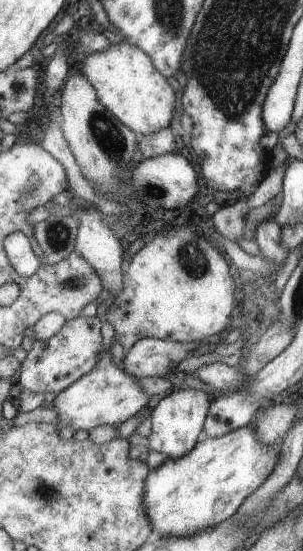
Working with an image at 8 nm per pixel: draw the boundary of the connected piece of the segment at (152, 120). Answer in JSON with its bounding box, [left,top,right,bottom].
[81,41,175,137]

